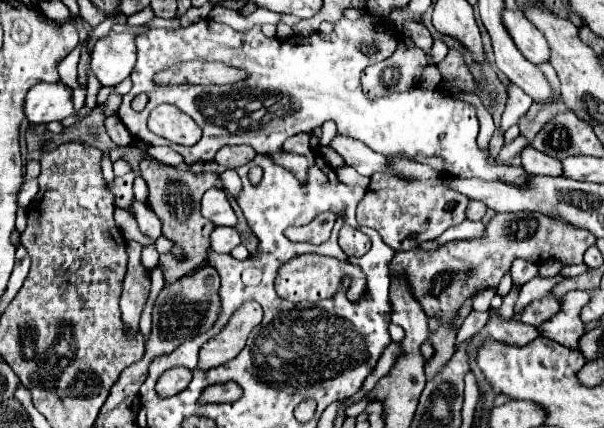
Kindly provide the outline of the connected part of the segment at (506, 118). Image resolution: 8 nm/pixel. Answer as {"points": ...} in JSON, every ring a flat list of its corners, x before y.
{"points":[[509,85,509,99,505,105,505,113,501,117,501,125,499,125,499,133,503,135,511,125,515,125,519,121,519,117,523,117,527,113,527,109,531,106,531,97,527,93,523,93,517,85]]}

